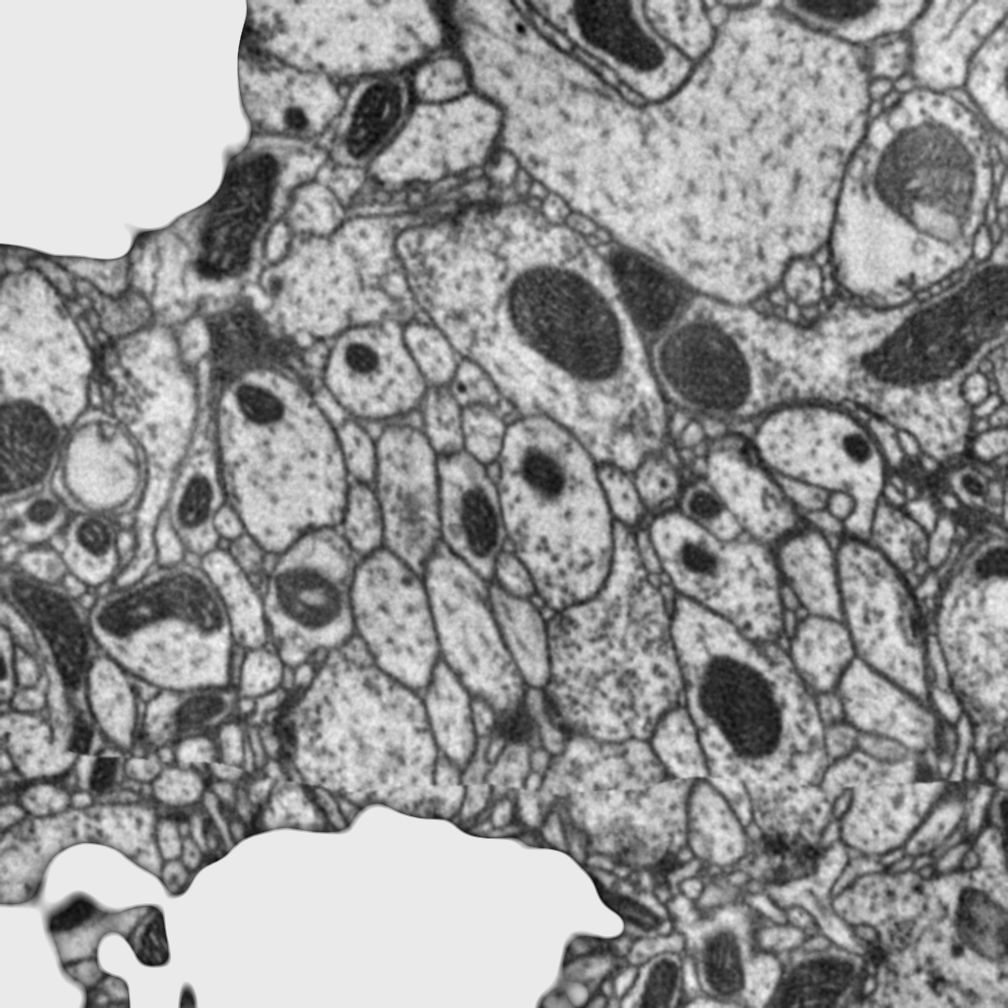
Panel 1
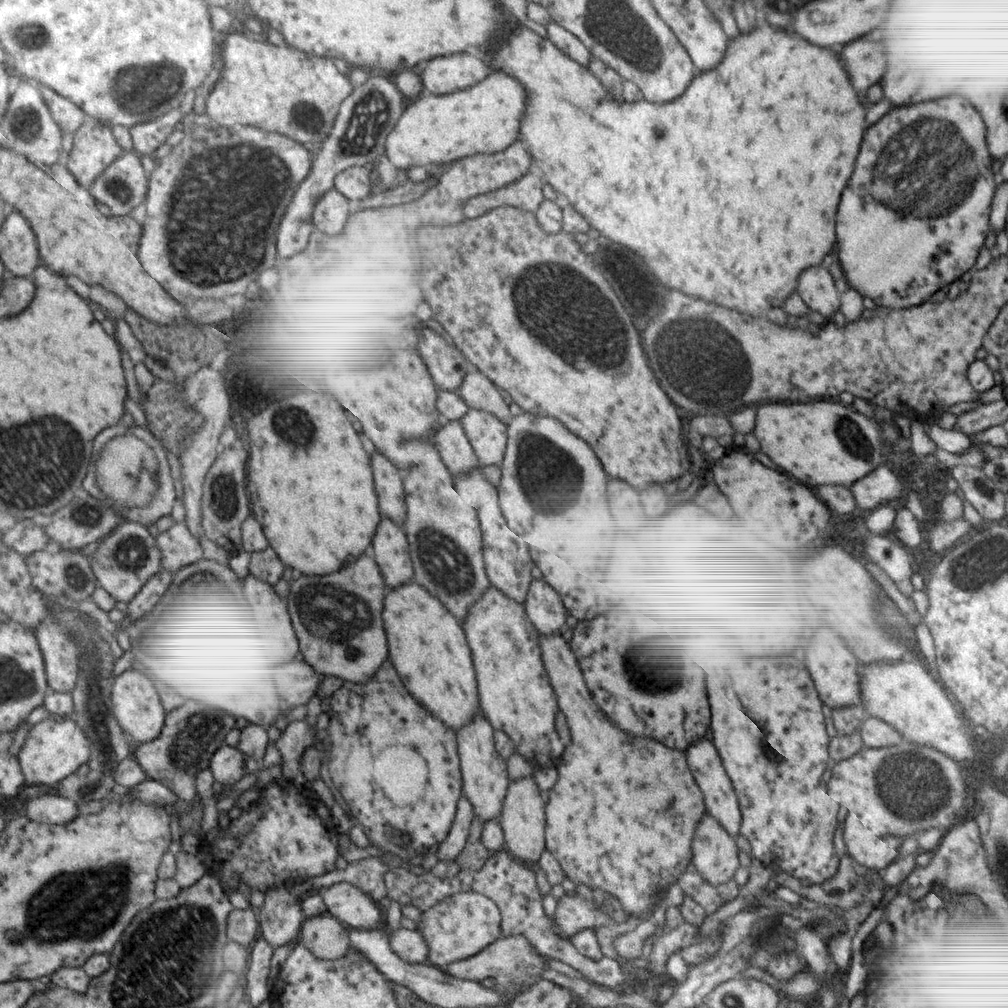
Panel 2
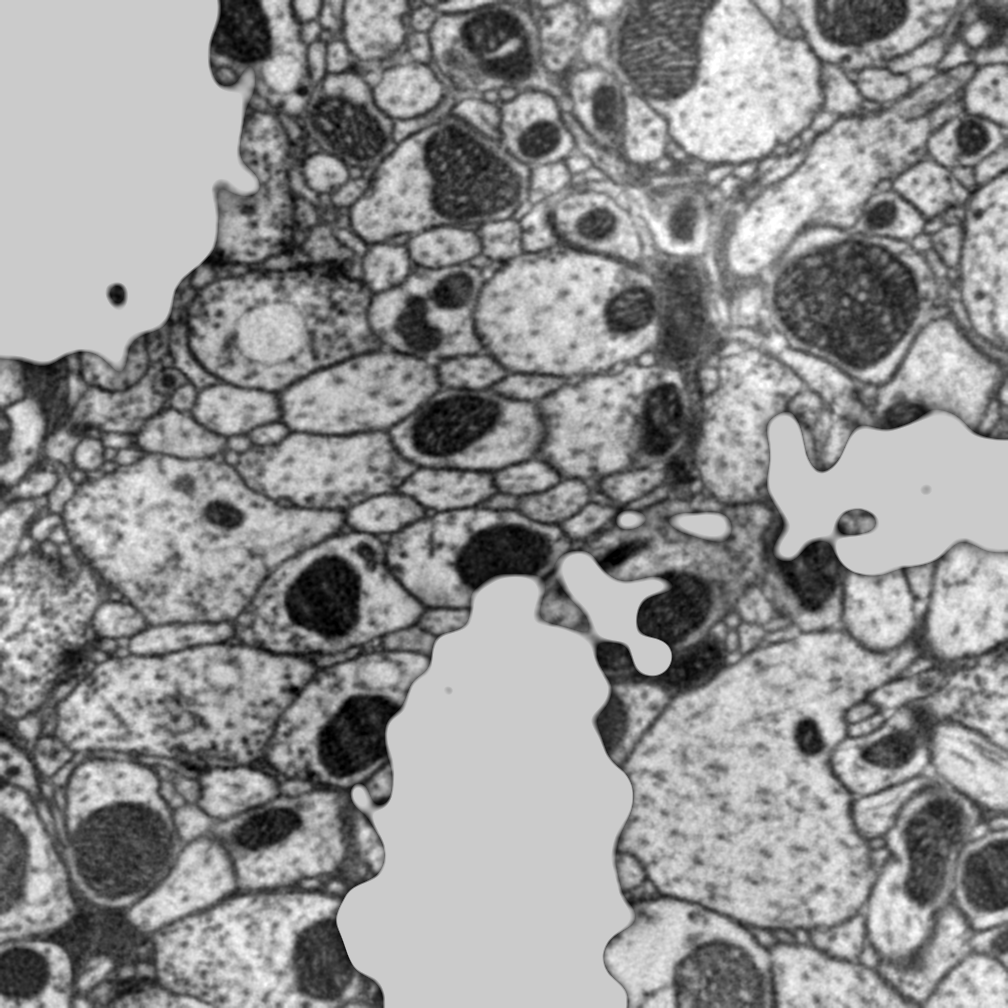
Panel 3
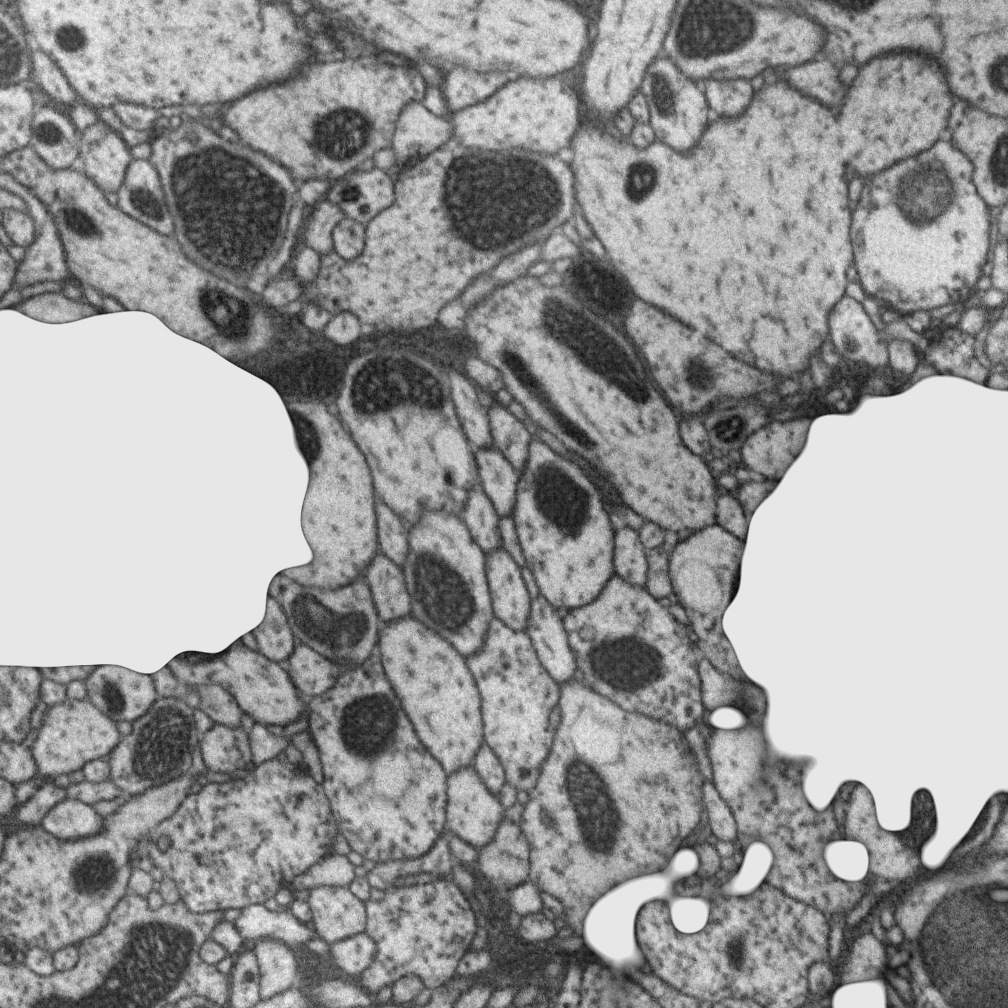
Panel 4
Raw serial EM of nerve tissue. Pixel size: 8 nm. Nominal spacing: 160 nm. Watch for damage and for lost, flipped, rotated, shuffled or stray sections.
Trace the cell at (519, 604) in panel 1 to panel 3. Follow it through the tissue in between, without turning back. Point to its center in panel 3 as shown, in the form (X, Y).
(185, 539)

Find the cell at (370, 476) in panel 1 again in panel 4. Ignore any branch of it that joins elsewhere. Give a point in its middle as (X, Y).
(393, 538)

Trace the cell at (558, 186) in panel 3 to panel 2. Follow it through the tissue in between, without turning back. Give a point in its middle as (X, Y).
(181, 548)

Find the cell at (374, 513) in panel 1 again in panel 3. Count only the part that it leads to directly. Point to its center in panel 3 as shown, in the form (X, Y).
(478, 373)

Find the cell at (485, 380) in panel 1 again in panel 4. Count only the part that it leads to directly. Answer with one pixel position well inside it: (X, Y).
(508, 435)

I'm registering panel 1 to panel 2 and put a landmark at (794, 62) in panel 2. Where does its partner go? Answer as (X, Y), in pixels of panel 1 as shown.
(789, 70)

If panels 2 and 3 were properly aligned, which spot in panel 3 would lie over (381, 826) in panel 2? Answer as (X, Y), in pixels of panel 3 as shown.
(229, 303)

